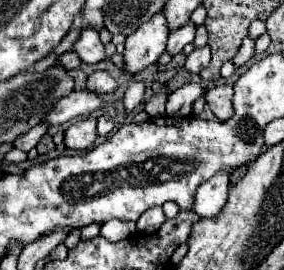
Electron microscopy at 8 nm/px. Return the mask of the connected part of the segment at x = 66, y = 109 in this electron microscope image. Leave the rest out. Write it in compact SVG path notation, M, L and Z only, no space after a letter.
M73 90L69 96L61 98L59 104L53 106L53 110L47 114L45 122L49 122L51 126L57 124L65 124L69 120L81 118L81 116L89 116L95 110L103 108L107 104L107 100L101 94L89 92L89 90Z

